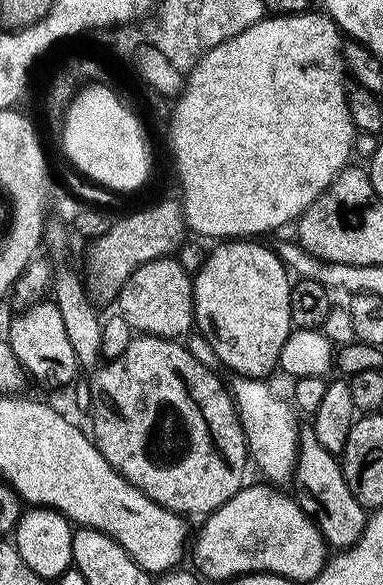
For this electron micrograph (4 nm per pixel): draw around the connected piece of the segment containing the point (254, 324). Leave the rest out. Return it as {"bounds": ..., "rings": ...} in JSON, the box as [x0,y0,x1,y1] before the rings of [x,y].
{"bounds":[192,241,293,379],"rings":[[[220,241],[215,244],[216,247],[208,255],[208,260],[200,267],[200,272],[195,272],[192,280],[192,300],[194,301],[194,313],[192,318],[194,320],[195,330],[202,336],[206,337],[206,341],[210,341],[210,349],[214,349],[217,360],[221,364],[225,363],[236,377],[243,377],[245,379],[264,379],[273,370],[277,370],[280,362],[280,353],[282,345],[286,341],[288,334],[293,331],[292,322],[290,321],[290,289],[292,283],[290,282],[290,272],[285,267],[284,262],[280,260],[279,254],[275,250],[272,251],[268,247],[263,247],[260,241]]]}

